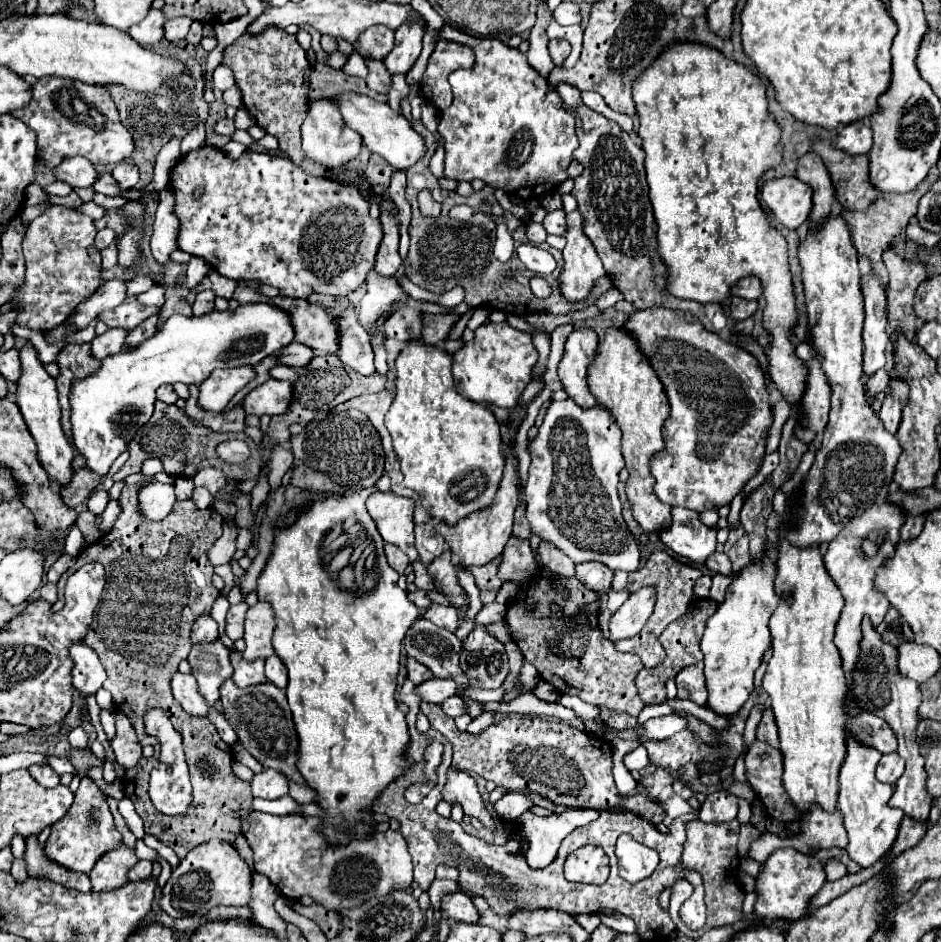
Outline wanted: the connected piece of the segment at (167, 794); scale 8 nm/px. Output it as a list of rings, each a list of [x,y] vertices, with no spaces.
[[[150,709],[146,713],[144,725],[146,725],[146,733],[154,735],[160,741],[160,759],[158,759],[158,765],[150,773],[150,787],[148,787],[150,801],[164,815],[184,815],[186,811],[190,811],[192,785],[188,777],[184,751],[182,751],[181,735],[178,735],[178,731],[174,731],[168,715],[162,709]]]

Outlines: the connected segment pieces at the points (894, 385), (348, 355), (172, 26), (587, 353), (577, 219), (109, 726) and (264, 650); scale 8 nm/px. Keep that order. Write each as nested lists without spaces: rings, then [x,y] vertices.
[[[892,379],[890,383],[890,391],[886,395],[886,401],[882,403],[882,409],[878,413],[884,429],[888,433],[896,433],[898,425],[900,425],[900,413],[902,413],[902,407],[908,403],[908,385],[898,381],[898,379]]]
[[[310,295],[308,301],[328,307],[340,325],[340,351],[338,357],[344,365],[352,367],[362,375],[374,373],[374,351],[370,347],[368,333],[362,329],[356,317],[354,305],[348,297],[328,297],[328,295]]]
[[[176,17],[176,19],[168,19],[164,29],[166,29],[166,39],[168,41],[182,41],[188,35],[188,29],[192,25],[192,19],[188,17]]]
[[[592,329],[574,331],[564,347],[564,357],[558,363],[558,379],[580,407],[592,407],[596,403],[594,395],[588,389],[588,365],[594,361],[598,347],[598,335]]]
[[[578,211],[566,213],[568,231],[564,247],[564,271],[560,275],[560,289],[568,301],[584,301],[596,279],[604,277],[602,261],[594,251],[590,239],[582,231],[582,217]]]
[[[102,709],[102,711],[100,711],[100,723],[102,723],[104,733],[106,733],[110,739],[114,739],[114,735],[116,735],[116,729],[114,729],[114,711]]]
[[[258,601],[254,607],[246,613],[246,631],[244,631],[244,659],[252,661],[258,657],[270,657],[274,655],[272,647],[272,633],[274,633],[274,615],[272,607],[266,601]]]

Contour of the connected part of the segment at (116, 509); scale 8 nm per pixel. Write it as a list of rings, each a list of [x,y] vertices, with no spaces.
[[[118,502],[117,504],[111,504],[111,507],[105,508],[102,513],[102,522],[100,525],[101,531],[104,534],[107,534],[112,529],[120,512],[121,508]]]

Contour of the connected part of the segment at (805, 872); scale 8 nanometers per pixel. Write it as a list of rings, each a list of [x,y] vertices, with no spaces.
[[[796,849],[774,851],[762,865],[762,871],[756,879],[758,901],[754,905],[754,915],[756,919],[784,919],[794,923],[808,913],[810,899],[822,889],[824,883],[826,883],[824,865],[816,857],[802,855]]]

